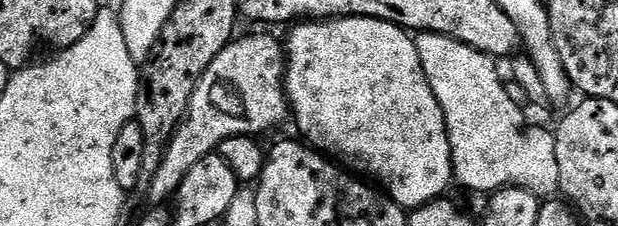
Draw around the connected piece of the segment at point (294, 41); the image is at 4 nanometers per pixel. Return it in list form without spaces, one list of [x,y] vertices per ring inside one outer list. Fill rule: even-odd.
[[[340,16],[337,20],[298,22],[289,29],[289,32],[290,37],[284,40],[284,87],[286,99],[292,109],[292,120],[294,116],[295,122],[298,123],[299,133],[297,132],[297,135],[309,147],[327,157],[339,158],[338,156],[343,156],[346,160],[355,160],[353,171],[365,174],[371,181],[379,180],[379,182],[374,182],[380,185],[381,191],[404,209],[413,210],[422,207],[423,204],[429,204],[431,200],[439,199],[445,193],[442,191],[454,180],[454,167],[452,166],[452,154],[450,153],[444,114],[440,110],[440,102],[436,102],[436,94],[432,94],[432,86],[424,74],[424,66],[420,66],[420,54],[414,45],[415,37],[399,24],[367,16]]]

